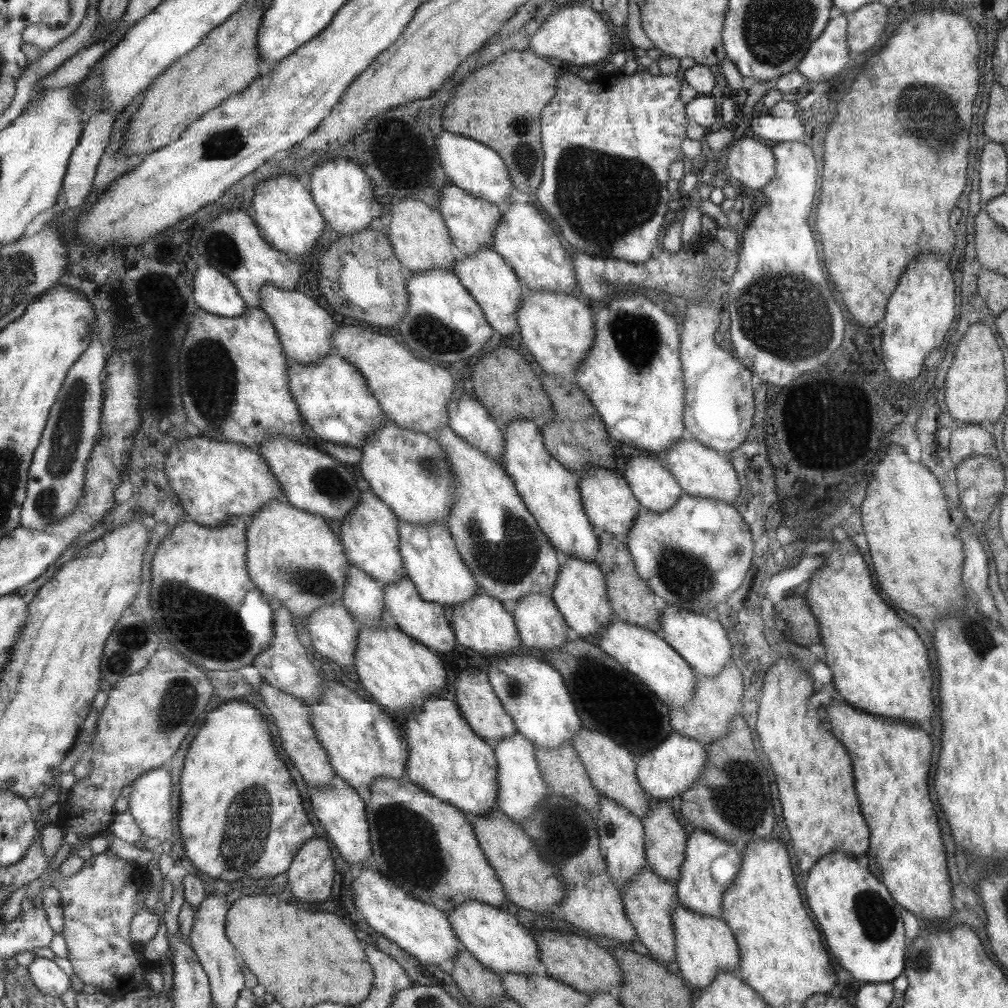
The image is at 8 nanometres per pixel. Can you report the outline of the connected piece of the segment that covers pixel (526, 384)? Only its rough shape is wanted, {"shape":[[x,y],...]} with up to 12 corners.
{"shape":[[511,348],[475,366],[475,397],[503,427],[554,416]]}

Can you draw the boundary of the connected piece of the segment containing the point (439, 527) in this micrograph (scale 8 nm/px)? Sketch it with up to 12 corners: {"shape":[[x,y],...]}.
{"shape":[[399,520],[408,578],[459,606],[479,582],[445,523]]}

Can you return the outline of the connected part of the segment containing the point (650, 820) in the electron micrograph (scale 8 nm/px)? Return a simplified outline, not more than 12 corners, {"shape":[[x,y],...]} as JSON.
{"shape":[[651,800],[644,825],[647,868],[675,885],[687,836],[673,803]]}

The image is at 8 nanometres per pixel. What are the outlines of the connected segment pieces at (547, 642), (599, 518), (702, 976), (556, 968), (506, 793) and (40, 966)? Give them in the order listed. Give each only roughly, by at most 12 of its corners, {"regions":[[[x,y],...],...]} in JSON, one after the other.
{"regions":[[[547,594],[518,600],[526,650],[561,648],[569,626]],[[619,472],[581,474],[597,533],[626,540],[643,509]],[[674,908],[676,963],[695,990],[736,973],[740,953],[722,919]],[[535,933],[547,976],[586,995],[624,982],[590,939]],[[487,740],[500,766],[498,810],[521,823],[549,788],[534,746]],[[34,957],[28,969],[49,997],[62,998],[69,975],[54,959]]]}

